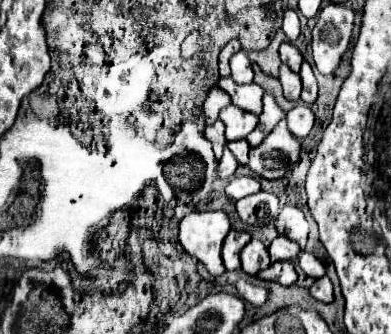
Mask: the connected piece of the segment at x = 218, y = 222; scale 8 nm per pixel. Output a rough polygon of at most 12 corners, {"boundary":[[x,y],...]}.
{"boundary":[[225,211],[189,213],[179,241],[217,277],[231,223]]}

